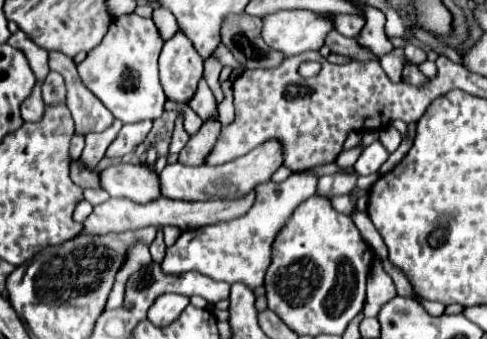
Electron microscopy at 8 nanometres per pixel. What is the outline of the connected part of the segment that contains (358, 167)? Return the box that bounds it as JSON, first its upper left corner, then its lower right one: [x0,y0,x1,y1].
[354,140,390,176]

